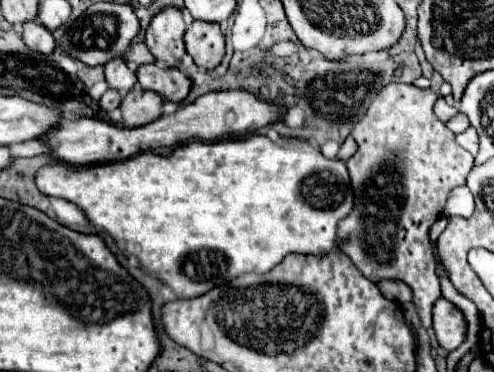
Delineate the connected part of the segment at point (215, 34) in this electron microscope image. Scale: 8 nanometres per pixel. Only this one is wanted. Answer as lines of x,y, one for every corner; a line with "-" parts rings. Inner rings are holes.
196,20
186,30
186,52
200,70
216,68
224,58
224,34
220,26

